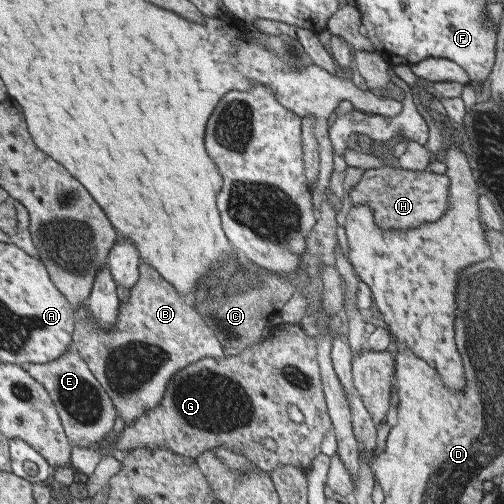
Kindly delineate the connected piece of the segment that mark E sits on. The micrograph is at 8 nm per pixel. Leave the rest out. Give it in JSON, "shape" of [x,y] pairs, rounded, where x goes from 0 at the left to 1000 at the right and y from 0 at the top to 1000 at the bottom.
{"shape":[[[151,694],[125,700],[109,716],[52,722],[48,732],[93,776],[141,885],[177,887],[200,879],[204,865],[220,853],[228,837],[230,808],[206,768],[187,748],[175,720]]]}

